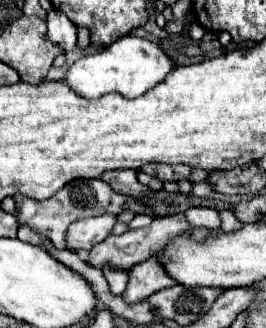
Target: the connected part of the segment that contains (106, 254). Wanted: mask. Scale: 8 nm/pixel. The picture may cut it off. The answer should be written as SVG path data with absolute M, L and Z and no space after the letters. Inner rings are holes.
M183 214L155 218L153 224L147 226L147 228L127 230L127 232L121 234L121 236L111 234L111 236L105 238L101 244L93 246L93 248L89 250L89 260L87 260L87 264L93 266L93 268L99 268L99 270L103 270L105 266L109 266L109 268L113 268L113 270L129 270L129 268L133 268L135 264L147 260L147 258L151 256L151 252L153 252L153 250L159 250L167 240L171 240L171 238L175 238L177 234L187 232L187 230L191 230L191 226L185 222L185 216L183 216Z

